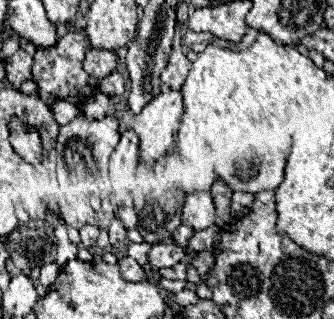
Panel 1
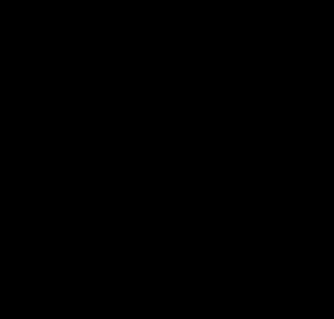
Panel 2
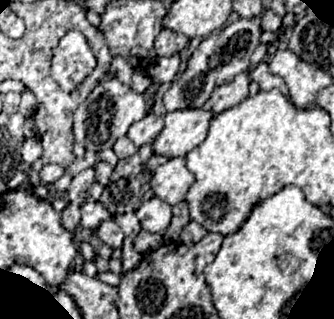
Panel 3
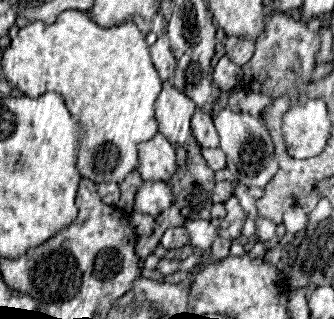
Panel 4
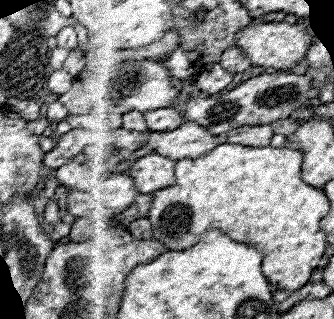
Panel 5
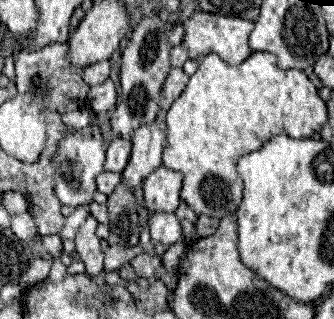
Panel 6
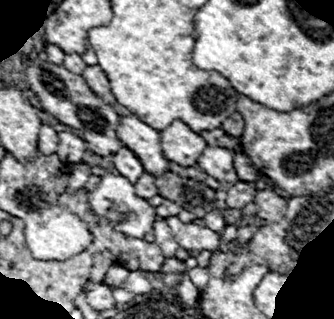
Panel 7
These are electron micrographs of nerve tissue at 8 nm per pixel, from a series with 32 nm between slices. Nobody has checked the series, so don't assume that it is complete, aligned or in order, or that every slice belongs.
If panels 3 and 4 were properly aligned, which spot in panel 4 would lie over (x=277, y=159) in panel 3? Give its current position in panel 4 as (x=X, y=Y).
(x=86, y=80)

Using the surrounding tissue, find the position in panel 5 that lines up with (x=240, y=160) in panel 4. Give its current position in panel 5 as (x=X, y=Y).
(x=125, y=98)

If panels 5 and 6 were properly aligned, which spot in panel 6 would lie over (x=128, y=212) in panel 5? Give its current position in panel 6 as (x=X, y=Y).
(x=188, y=229)

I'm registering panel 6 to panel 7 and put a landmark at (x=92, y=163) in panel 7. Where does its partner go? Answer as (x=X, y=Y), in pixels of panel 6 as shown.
(x=101, y=123)

